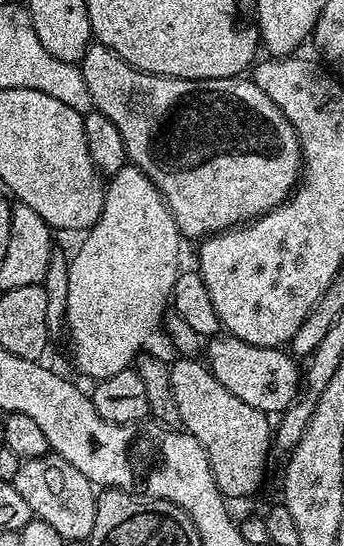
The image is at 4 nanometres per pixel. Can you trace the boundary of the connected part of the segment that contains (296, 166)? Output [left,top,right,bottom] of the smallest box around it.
[79,42,303,238]

